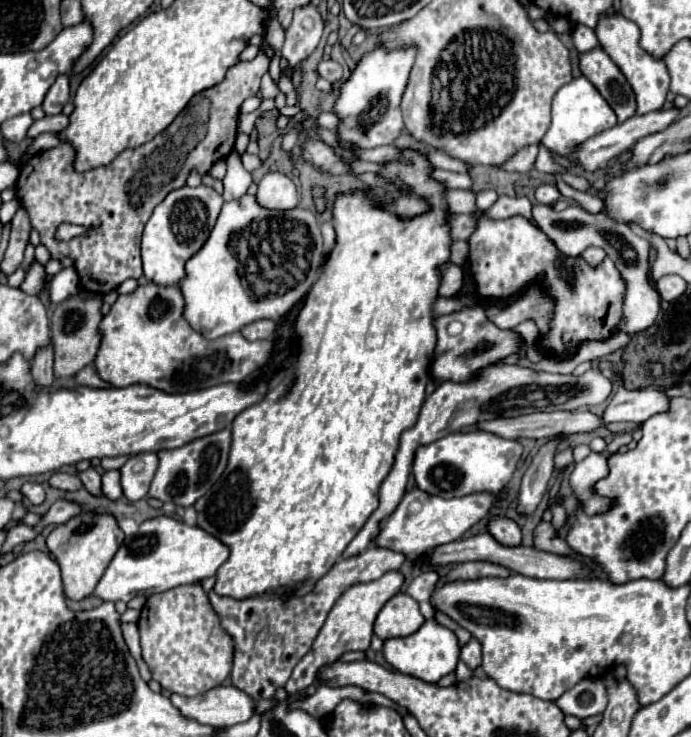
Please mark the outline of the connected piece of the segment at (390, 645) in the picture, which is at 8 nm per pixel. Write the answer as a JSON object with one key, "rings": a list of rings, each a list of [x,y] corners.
{"rings":[[[426,620],[418,632],[406,636],[406,638],[384,640],[382,652],[384,652],[384,660],[400,674],[410,674],[424,682],[438,682],[442,676],[454,672],[454,668],[458,664],[460,646],[458,646],[456,634],[452,630],[448,630],[446,626],[440,626],[436,620]]]}

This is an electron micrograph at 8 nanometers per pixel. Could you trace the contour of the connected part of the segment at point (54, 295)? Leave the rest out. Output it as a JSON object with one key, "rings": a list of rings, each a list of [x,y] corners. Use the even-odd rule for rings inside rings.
{"rings":[[[62,268],[52,280],[50,280],[50,300],[62,302],[70,294],[76,294],[80,290],[78,286],[78,274],[74,274],[74,268]]]}

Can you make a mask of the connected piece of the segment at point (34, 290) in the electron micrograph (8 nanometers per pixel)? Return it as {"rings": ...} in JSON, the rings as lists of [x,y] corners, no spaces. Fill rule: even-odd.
{"rings":[[[34,262],[30,270],[26,270],[26,280],[20,286],[20,290],[24,290],[26,294],[40,294],[44,288],[44,266],[40,262]]]}

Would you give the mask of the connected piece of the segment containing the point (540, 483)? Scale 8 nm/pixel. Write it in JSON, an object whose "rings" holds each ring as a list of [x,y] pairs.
{"rings":[[[548,442],[532,458],[532,464],[528,466],[528,470],[522,478],[522,486],[520,486],[518,506],[516,506],[518,514],[528,516],[540,504],[540,500],[548,488],[548,480],[552,478],[552,472],[554,472],[552,460],[554,460],[556,448],[558,448],[558,442]]]}

